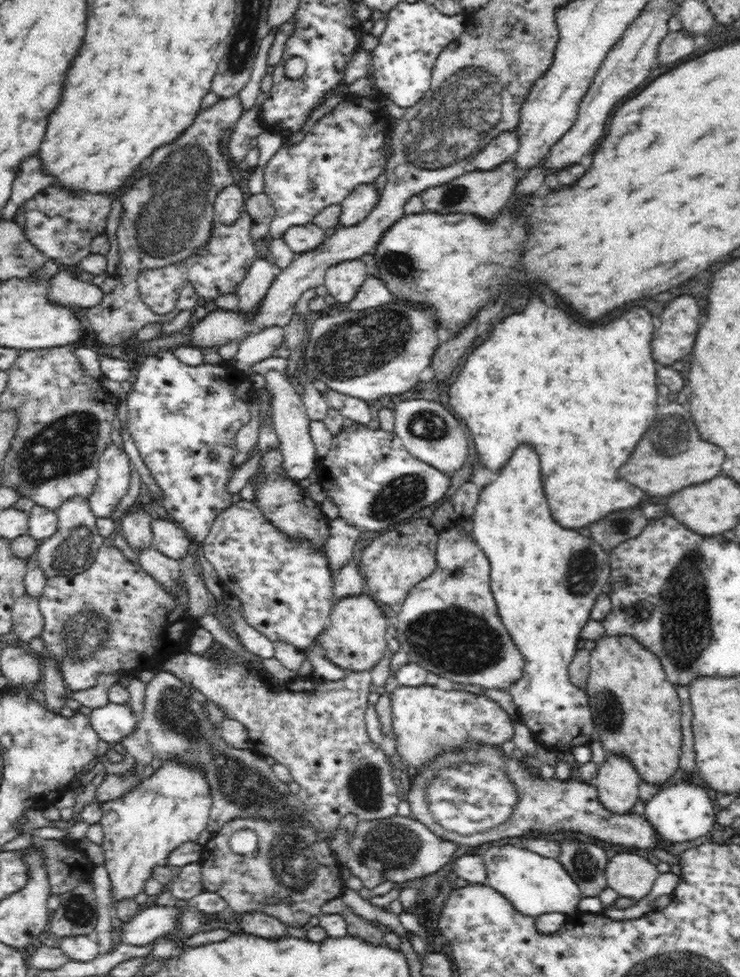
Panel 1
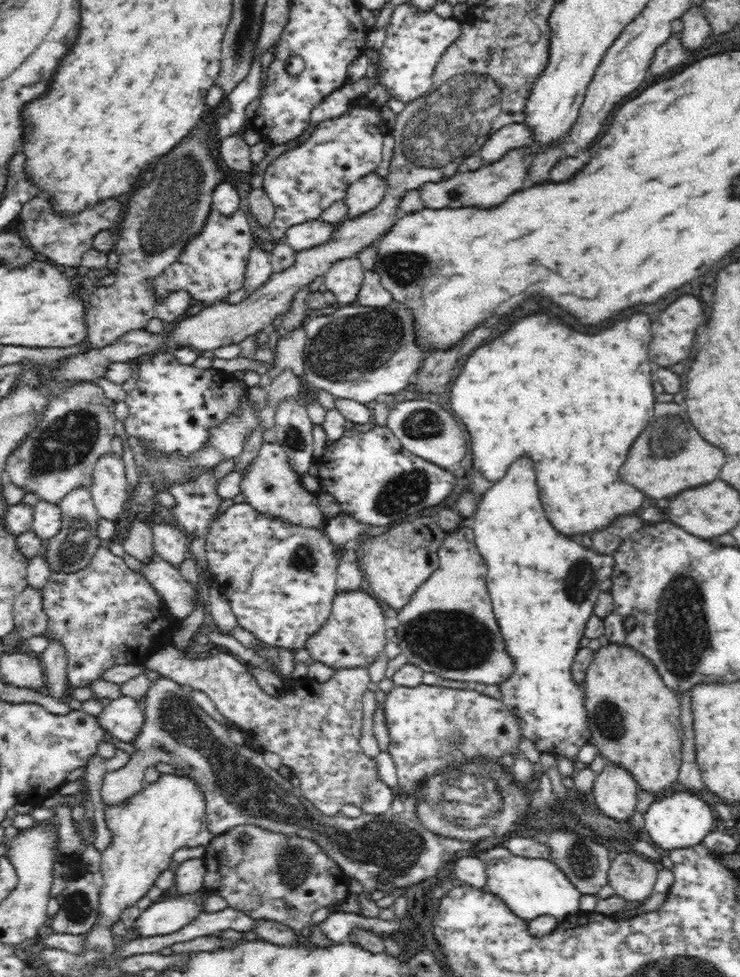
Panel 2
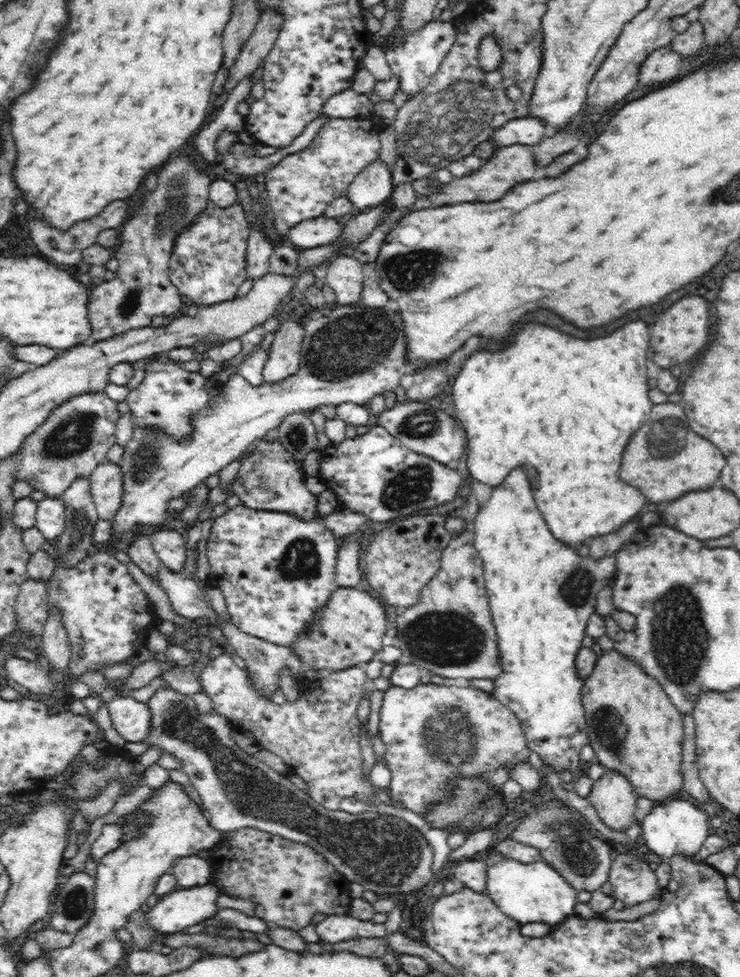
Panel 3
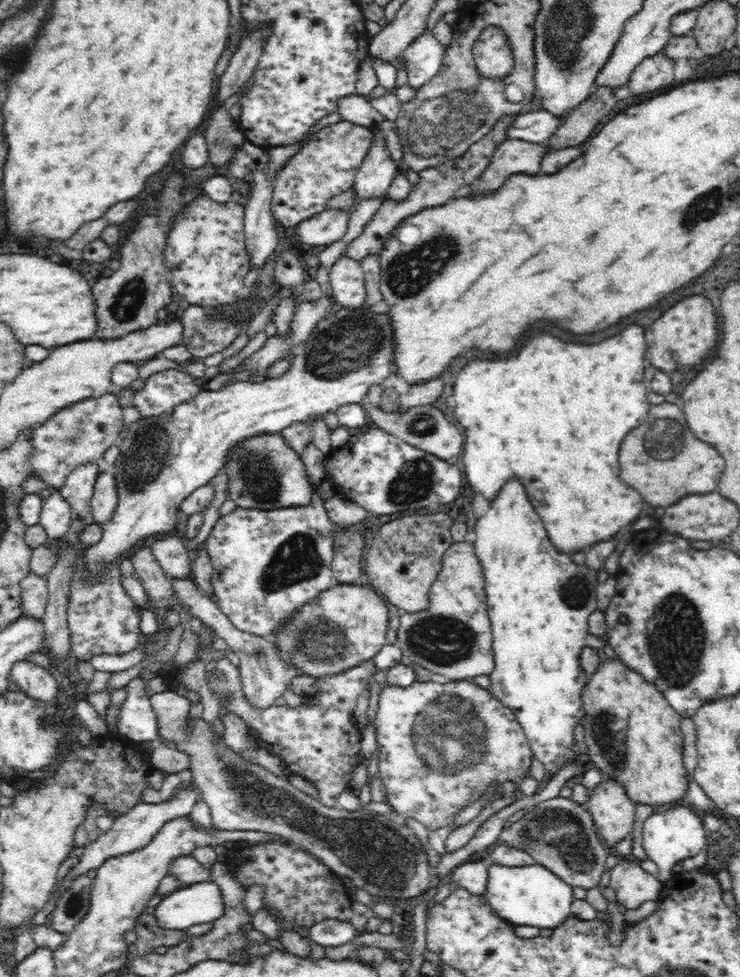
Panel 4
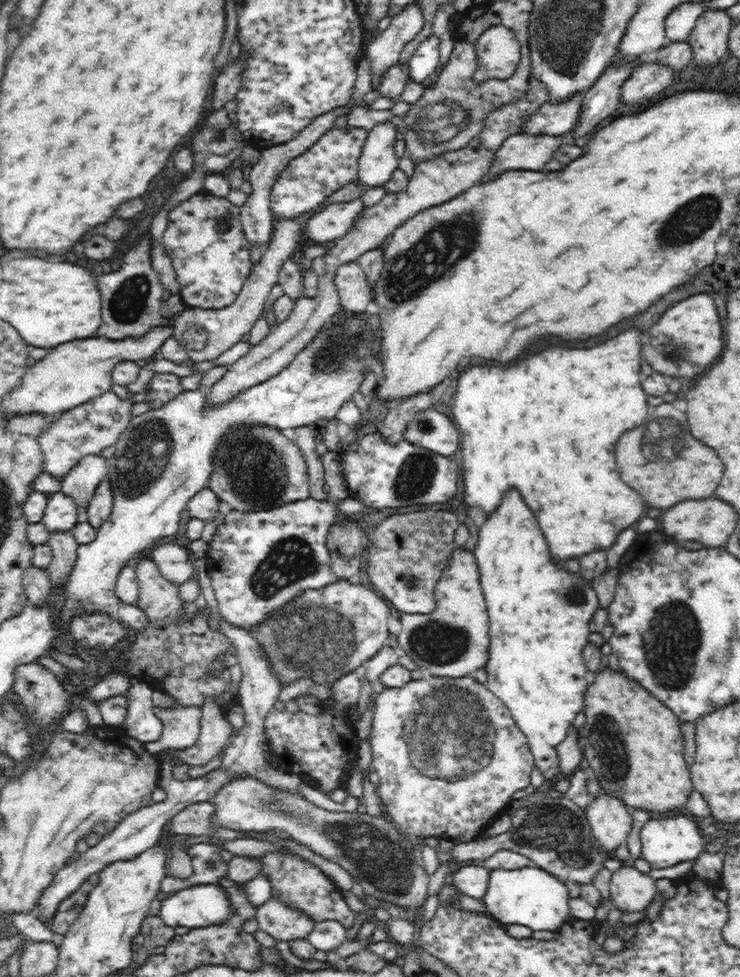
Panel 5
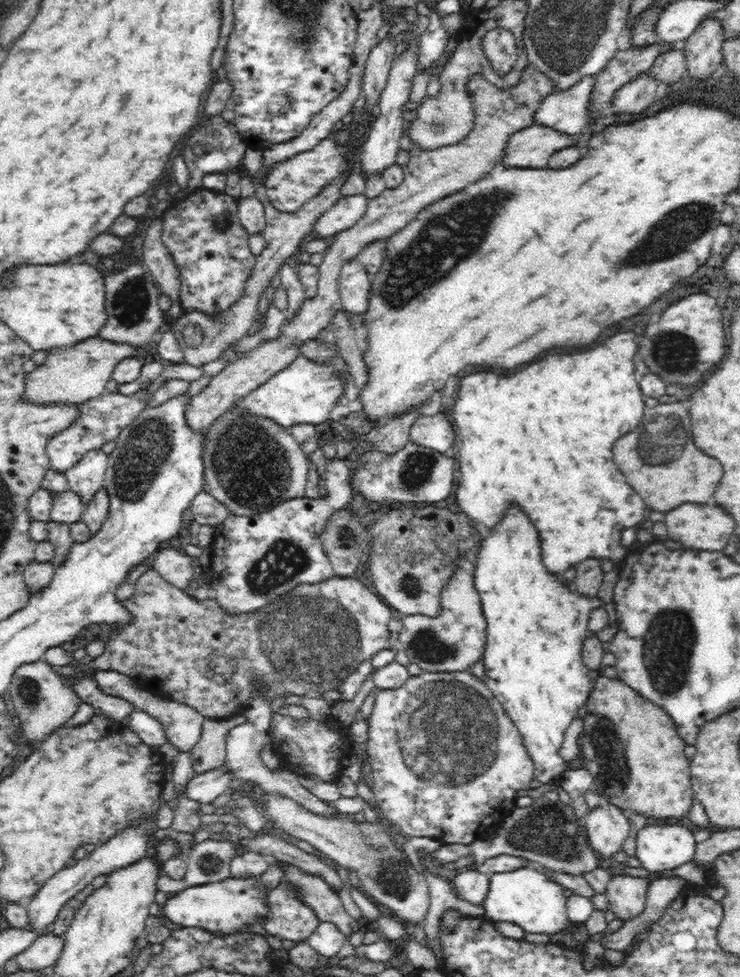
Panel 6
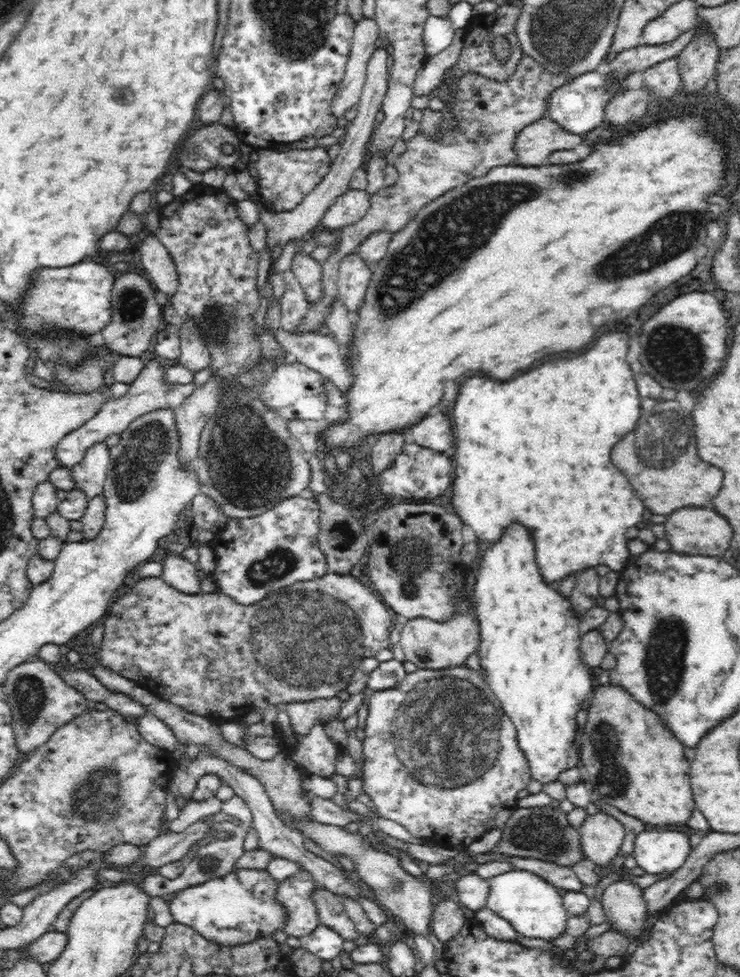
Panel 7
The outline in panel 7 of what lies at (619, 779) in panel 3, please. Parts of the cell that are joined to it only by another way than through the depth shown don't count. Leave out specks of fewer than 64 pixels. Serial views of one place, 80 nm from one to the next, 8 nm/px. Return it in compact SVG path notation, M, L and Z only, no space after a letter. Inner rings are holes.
M598 812L594 816L588 816L580 829L580 847L582 847L583 856L593 862L595 868L611 865L612 858L616 858L621 853L621 847L626 836L624 825L612 816Z

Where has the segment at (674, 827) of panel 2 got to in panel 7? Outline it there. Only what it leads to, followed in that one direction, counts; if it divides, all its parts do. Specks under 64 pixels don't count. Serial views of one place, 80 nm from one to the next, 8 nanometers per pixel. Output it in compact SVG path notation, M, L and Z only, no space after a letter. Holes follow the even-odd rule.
M644 830L638 834L634 842L633 857L636 859L637 866L650 874L670 874L679 869L688 858L692 848L690 838L681 831L655 831Z

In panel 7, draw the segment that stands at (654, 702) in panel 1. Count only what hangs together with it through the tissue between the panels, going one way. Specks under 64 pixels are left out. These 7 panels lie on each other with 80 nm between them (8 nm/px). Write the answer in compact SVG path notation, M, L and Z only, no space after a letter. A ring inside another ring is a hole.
M599 685L589 699L588 722L576 742L579 747L579 764L586 766L586 781L594 787L595 800L602 800L622 813L654 826L686 824L695 810L695 801L690 790L691 764L684 756L685 746L653 710L640 704L621 686Z

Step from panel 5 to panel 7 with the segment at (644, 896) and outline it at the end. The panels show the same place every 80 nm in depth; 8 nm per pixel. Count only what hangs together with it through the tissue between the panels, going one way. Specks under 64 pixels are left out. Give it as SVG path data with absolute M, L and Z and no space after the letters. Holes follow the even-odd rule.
M620 879L610 883L601 897L602 908L606 922L610 923L612 931L622 932L628 940L644 936L642 930L646 928L647 904L643 897L643 890L628 879Z

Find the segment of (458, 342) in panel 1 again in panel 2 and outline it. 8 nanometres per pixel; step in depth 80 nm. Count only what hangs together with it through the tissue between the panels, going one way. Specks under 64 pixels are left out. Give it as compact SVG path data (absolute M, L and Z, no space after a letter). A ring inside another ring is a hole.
M466 337L458 345L448 348L448 350L432 349L426 352L424 364L422 364L422 368L417 372L418 379L415 383L416 390L420 390L420 392L434 392L438 386L446 386L446 384L450 382L452 371L455 369L458 362L458 352L460 352L465 340Z

